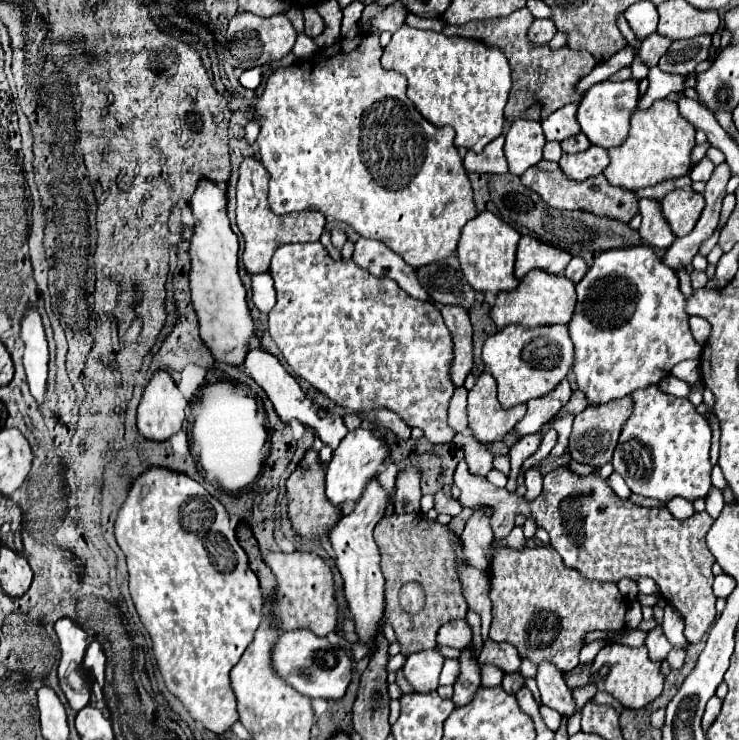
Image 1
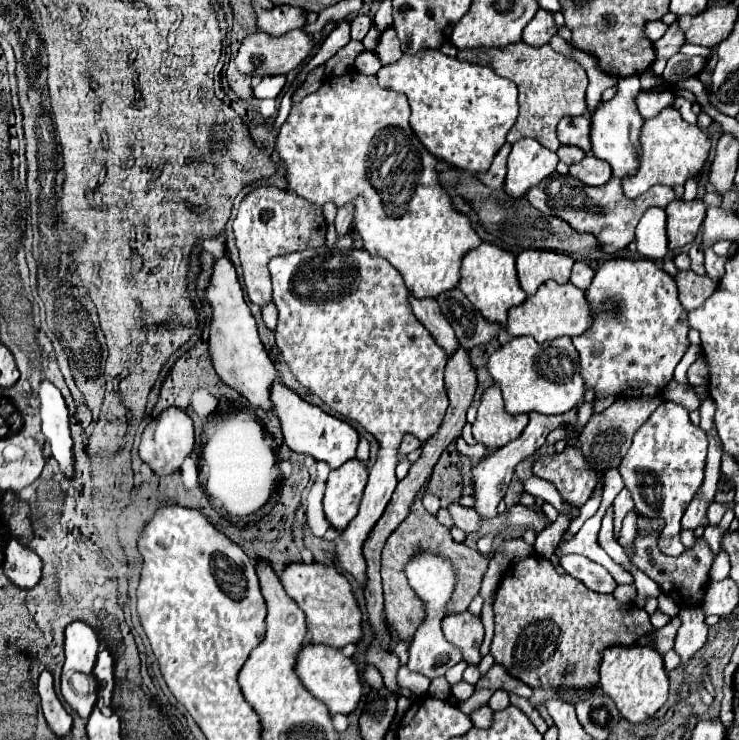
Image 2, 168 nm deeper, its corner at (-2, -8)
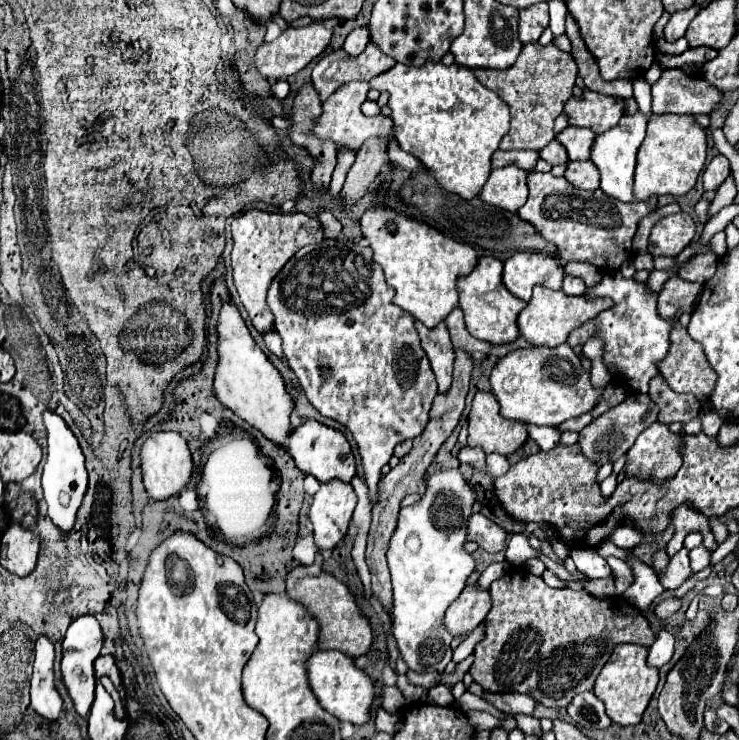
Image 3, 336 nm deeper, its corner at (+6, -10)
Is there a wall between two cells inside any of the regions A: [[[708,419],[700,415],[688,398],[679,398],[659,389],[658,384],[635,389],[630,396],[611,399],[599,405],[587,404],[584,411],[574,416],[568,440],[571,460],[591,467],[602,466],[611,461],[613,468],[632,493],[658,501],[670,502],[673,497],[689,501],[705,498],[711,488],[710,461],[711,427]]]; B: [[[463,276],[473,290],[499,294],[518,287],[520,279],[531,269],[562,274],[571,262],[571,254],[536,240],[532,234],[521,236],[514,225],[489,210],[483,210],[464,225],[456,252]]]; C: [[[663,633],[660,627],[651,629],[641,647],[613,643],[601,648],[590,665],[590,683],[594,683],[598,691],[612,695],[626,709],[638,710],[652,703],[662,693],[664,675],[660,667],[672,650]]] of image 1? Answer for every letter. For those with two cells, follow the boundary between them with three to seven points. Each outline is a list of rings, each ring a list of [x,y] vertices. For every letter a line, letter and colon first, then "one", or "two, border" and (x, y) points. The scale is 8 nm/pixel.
A: two, border (630, 396), (631, 412), (623, 422), (611, 460)
B: two, border (522, 236), (517, 241), (513, 262), (513, 274), (518, 280)
C: two, border (643, 646), (647, 649), (648, 656), (660, 663)

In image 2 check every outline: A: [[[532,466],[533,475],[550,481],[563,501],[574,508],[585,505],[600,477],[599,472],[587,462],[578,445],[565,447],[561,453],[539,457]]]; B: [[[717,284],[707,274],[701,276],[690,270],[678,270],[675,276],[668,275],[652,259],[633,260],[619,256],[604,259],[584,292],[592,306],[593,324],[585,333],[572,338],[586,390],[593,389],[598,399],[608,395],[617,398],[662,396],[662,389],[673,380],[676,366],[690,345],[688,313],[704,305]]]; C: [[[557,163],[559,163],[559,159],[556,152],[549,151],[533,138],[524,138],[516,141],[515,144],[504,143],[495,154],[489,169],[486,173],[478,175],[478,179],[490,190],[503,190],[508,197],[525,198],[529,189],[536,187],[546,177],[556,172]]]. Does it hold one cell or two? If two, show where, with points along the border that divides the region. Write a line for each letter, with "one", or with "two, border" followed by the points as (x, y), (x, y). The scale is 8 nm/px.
A: one
B: two, border (673, 276), (677, 299), (687, 314)
C: two, border (512, 144), (507, 156), (502, 189)

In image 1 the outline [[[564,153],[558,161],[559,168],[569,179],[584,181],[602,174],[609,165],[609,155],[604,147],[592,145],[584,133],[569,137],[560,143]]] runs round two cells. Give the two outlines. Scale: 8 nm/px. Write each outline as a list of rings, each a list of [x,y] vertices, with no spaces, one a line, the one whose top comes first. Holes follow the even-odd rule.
[[[579,132],[578,135],[565,139],[560,144],[563,149],[562,151],[567,154],[580,153],[580,151],[585,151],[589,146],[592,146],[589,138],[587,138],[582,132]]]
[[[592,145],[580,153],[562,153],[558,165],[569,179],[584,181],[588,177],[602,174],[603,169],[609,165],[609,160],[609,155],[604,147]]]

